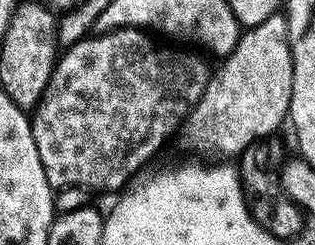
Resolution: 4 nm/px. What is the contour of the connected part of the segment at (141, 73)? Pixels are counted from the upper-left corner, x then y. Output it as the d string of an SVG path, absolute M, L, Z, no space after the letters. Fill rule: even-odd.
M123 26L120 30L107 30L95 33L93 36L84 37L75 43L74 46L67 46L61 51L59 60L54 65L50 82L46 86L44 96L39 100L37 106L34 107L32 117L30 118L32 136L36 140L36 152L40 152L40 164L44 164L44 176L48 176L48 184L53 186L55 190L65 186L84 186L90 192L94 192L94 190L118 189L118 191L121 191L135 177L133 174L165 144L166 137L177 126L179 129L185 123L186 118L190 115L190 110L200 100L200 96L204 92L204 88L208 84L212 73L212 66L205 62L207 59L193 49L179 48L177 45L167 44L165 41L162 41L163 43L157 42L154 38L157 37L145 29Z

